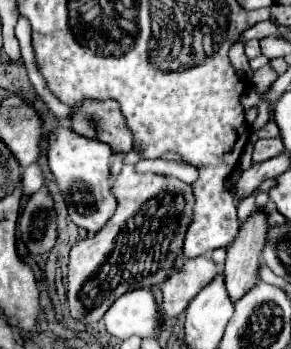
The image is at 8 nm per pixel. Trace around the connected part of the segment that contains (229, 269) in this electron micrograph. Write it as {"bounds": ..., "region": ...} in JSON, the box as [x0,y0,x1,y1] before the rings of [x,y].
{"bounds":[224,211,266,301],"region":[[[254,211],[250,219],[240,227],[234,243],[228,247],[224,277],[226,289],[232,301],[238,301],[256,285],[256,273],[260,267],[260,255],[266,239],[266,213]]]}

